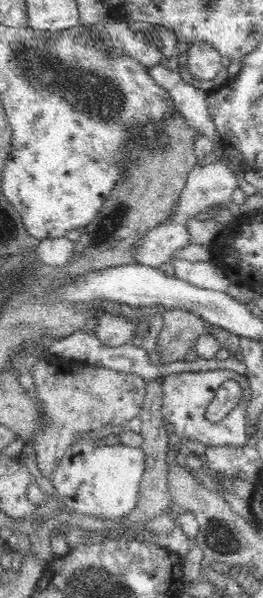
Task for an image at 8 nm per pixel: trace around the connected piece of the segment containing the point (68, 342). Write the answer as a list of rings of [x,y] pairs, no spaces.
[[[75,331],[74,333],[71,333],[69,336],[63,337],[62,339],[53,340],[47,345],[46,349],[50,354],[59,356],[61,360],[85,360],[85,362],[88,362],[92,368],[102,366],[103,368],[110,368],[111,370],[116,370],[117,372],[137,374],[143,377],[147,382],[149,380],[154,380],[155,378],[170,375],[177,372],[198,372],[223,369],[233,370],[236,373],[239,373],[239,375],[247,377],[247,366],[245,366],[245,363],[243,361],[239,361],[236,358],[229,358],[225,360],[218,360],[213,358],[207,360],[198,357],[195,361],[191,362],[186,362],[183,360],[177,362],[170,362],[166,365],[163,365],[161,363],[155,365],[152,364],[151,361],[149,361],[149,355],[147,351],[140,345],[132,343],[125,344],[120,347],[108,347],[105,346],[105,344],[101,343],[101,341],[99,341],[97,335],[85,331]]]

